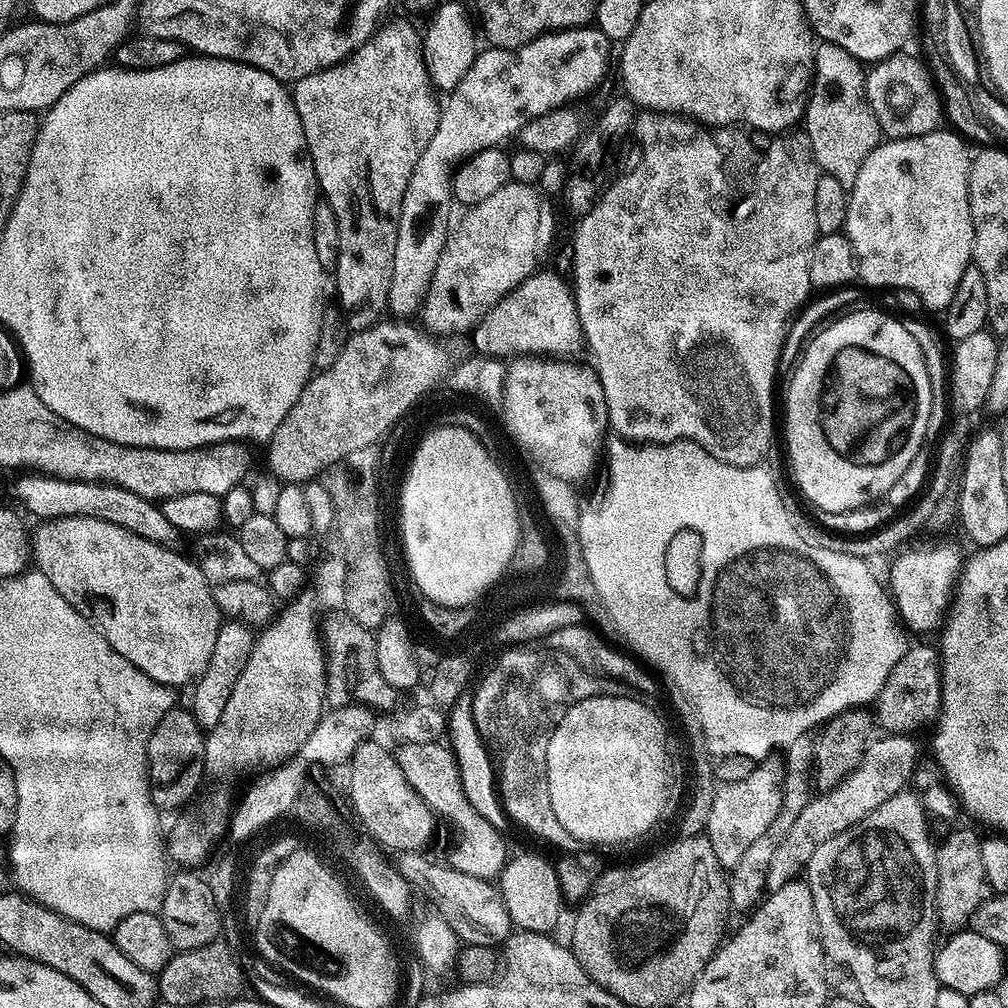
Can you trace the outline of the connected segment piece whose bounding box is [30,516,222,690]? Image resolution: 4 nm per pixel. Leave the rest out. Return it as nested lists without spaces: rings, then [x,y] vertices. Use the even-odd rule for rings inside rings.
[[[63,516],[57,520],[45,520],[37,525],[36,532],[34,528],[30,536],[30,556],[35,567],[50,581],[54,590],[58,590],[58,594],[62,594],[62,598],[66,598],[66,602],[74,606],[74,610],[82,613],[100,631],[102,638],[106,638],[106,642],[115,652],[122,654],[126,662],[142,670],[142,674],[146,674],[154,682],[165,684],[173,690],[180,690],[183,684],[191,685],[200,679],[206,670],[206,662],[210,662],[210,654],[214,654],[214,638],[222,623],[222,613],[214,602],[214,594],[210,594],[210,586],[195,559],[188,557],[187,560],[186,557],[176,553],[175,547],[164,548],[161,544],[150,542],[146,538],[138,538],[138,534],[130,534],[130,530],[122,530],[122,526],[114,526],[110,522],[102,522],[98,518],[89,516]]]

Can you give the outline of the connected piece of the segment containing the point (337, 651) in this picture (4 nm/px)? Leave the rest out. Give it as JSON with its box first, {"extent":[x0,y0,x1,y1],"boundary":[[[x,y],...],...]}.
{"extent":[322,610,397,710],"boundary":[[[337,610],[333,616],[323,617],[322,639],[324,642],[324,661],[326,662],[326,700],[333,708],[348,704],[364,705],[369,710],[392,708],[396,704],[397,689],[382,678],[376,657],[376,637],[373,629],[358,626],[343,611]]]}

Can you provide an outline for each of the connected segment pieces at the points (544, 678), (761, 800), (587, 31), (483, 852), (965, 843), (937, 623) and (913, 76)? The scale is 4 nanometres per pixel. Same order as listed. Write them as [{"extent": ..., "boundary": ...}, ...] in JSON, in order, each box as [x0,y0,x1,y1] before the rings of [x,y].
[{"extent":[472,646,630,854],"boundary":[[[512,646],[509,652],[504,652],[500,656],[500,661],[489,670],[484,676],[484,681],[481,682],[477,688],[474,688],[474,695],[472,697],[472,713],[474,714],[474,722],[478,726],[478,734],[482,738],[482,742],[486,746],[488,751],[488,756],[492,760],[492,768],[496,772],[496,786],[498,789],[498,795],[501,804],[504,806],[504,811],[508,813],[509,821],[513,825],[521,824],[528,832],[533,832],[540,840],[545,840],[548,844],[553,844],[554,847],[560,848],[561,853],[567,854],[570,852],[581,851],[582,844],[581,841],[575,840],[573,836],[566,830],[566,826],[562,826],[562,822],[558,822],[558,814],[554,814],[554,806],[550,806],[550,782],[548,781],[548,767],[546,766],[546,750],[550,746],[550,738],[552,737],[552,732],[556,728],[556,725],[552,723],[555,720],[556,723],[560,721],[556,717],[556,712],[564,715],[560,711],[560,704],[572,704],[572,696],[581,696],[584,700],[586,695],[584,692],[591,692],[593,694],[594,688],[600,688],[602,690],[602,696],[627,696],[629,695],[630,688],[627,684],[623,684],[619,679],[612,679],[609,676],[597,674],[595,671],[586,670],[579,659],[572,656],[567,656],[564,652],[547,652],[544,648],[532,648],[536,646]]]},{"extent":[706,758,783,868],"boundary":[[[769,758],[759,761],[756,768],[742,778],[742,782],[730,782],[717,787],[710,806],[706,835],[714,846],[714,854],[721,868],[736,868],[742,854],[746,854],[746,850],[750,850],[750,846],[770,830],[783,802],[783,778],[783,759]]]},{"extent":[386,26,610,318],"boundary":[[[585,26],[583,28],[570,28],[563,32],[547,32],[544,36],[539,36],[530,41],[526,46],[521,48],[493,48],[491,46],[477,51],[476,60],[472,66],[468,69],[465,76],[454,88],[447,93],[446,98],[443,101],[440,109],[440,117],[438,118],[438,126],[434,130],[434,138],[430,138],[430,142],[426,146],[426,150],[422,150],[422,158],[418,158],[418,162],[414,166],[414,170],[410,174],[410,182],[406,186],[406,194],[402,198],[400,203],[400,213],[396,215],[396,230],[394,242],[394,262],[392,263],[392,273],[390,274],[390,290],[388,291],[388,303],[386,305],[387,311],[396,318],[412,318],[416,312],[419,313],[422,308],[422,301],[424,295],[428,293],[428,287],[430,286],[430,278],[434,274],[434,266],[438,266],[438,258],[442,254],[444,249],[444,243],[447,242],[450,235],[450,224],[448,228],[448,204],[453,203],[452,198],[452,171],[456,165],[462,160],[468,159],[470,155],[475,152],[480,152],[482,149],[489,147],[490,140],[488,135],[492,132],[492,127],[496,128],[512,128],[512,130],[519,129],[520,125],[525,120],[533,120],[535,116],[541,116],[546,114],[550,110],[555,108],[563,108],[576,102],[579,96],[584,96],[587,92],[592,92],[600,83],[604,80],[604,75],[608,72],[608,48],[610,48],[610,42],[606,38],[606,34],[602,34],[600,29],[595,26]]]},{"extent":[394,742,510,881],"boundary":[[[437,742],[400,744],[397,749],[394,755],[402,774],[406,774],[406,782],[410,782],[410,786],[439,819],[441,816],[452,827],[452,849],[448,852],[447,863],[462,874],[495,881],[504,871],[510,851],[508,852],[503,838],[500,837],[503,836],[501,829],[490,826],[490,822],[486,822],[486,818],[482,818],[482,814],[478,814],[474,806],[470,806],[470,798],[466,798],[456,755],[453,754],[451,747]]]},{"extent":[936,828,990,930],"boundary":[[[956,828],[936,849],[938,862],[938,920],[948,930],[960,930],[971,921],[981,903],[990,896],[986,866],[982,866],[981,833]]]},{"extent":[886,540,966,633],"boundary":[[[936,540],[933,544],[910,547],[901,547],[891,557],[892,569],[888,572],[888,580],[886,576],[886,584],[903,627],[909,633],[935,633],[946,619],[966,556],[952,540]]]},{"extent":[864,55,942,140],"boundary":[[[904,55],[888,56],[873,63],[870,74],[864,78],[868,105],[874,110],[874,118],[878,118],[881,133],[893,140],[905,140],[934,132],[942,124],[940,93],[936,90],[936,82],[927,63],[919,55]]]}]

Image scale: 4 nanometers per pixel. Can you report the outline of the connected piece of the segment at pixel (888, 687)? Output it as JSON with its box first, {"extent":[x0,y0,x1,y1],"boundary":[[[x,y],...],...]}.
{"extent":[874,644,941,735],"boundary":[[[926,644],[911,645],[891,668],[887,680],[874,704],[877,725],[889,735],[909,735],[914,730],[928,724],[938,717],[941,706],[941,672],[939,649]]]}

